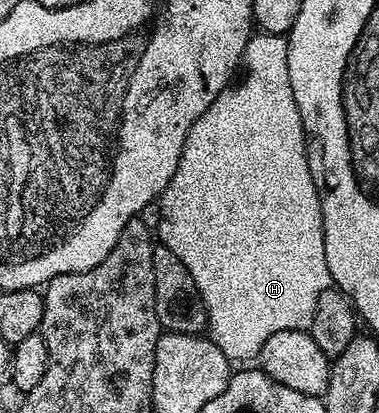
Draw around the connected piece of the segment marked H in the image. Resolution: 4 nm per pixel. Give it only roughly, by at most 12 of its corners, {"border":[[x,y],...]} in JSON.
{"border":[[257,32],[159,199],[207,334],[256,359],[330,289],[287,68]]}

